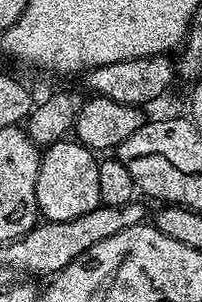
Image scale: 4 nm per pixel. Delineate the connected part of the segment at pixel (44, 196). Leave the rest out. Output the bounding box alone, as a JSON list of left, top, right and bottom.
[36,140,102,222]

